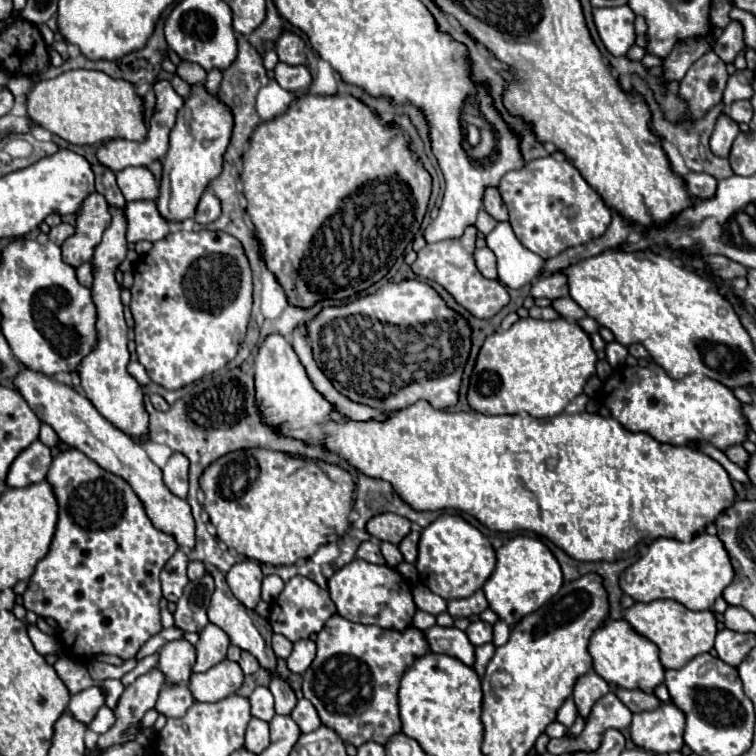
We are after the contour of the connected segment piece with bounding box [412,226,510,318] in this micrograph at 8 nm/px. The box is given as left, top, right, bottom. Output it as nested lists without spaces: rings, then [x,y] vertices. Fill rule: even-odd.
[[[468,226],[460,238],[436,242],[436,244],[426,244],[420,252],[416,262],[412,264],[412,270],[420,278],[428,278],[432,282],[438,282],[444,286],[464,308],[468,308],[476,318],[492,318],[496,316],[502,308],[510,304],[510,296],[506,286],[502,286],[498,280],[488,280],[484,278],[472,260],[474,252],[474,242],[476,242],[476,226]]]

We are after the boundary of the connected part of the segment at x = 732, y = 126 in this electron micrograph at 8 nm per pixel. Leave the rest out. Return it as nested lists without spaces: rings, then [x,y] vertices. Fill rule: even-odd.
[[[722,112],[716,120],[716,126],[714,126],[714,132],[712,132],[712,138],[710,138],[710,150],[716,156],[728,156],[730,146],[732,146],[734,138],[738,136],[738,132],[740,132],[738,124],[728,114]]]

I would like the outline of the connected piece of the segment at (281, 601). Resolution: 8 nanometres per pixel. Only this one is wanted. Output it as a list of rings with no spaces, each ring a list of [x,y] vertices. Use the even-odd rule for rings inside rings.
[[[294,576],[286,582],[282,594],[276,600],[276,610],[270,612],[270,626],[276,634],[286,636],[290,642],[318,634],[324,628],[324,622],[336,614],[336,604],[332,602],[328,590],[322,590],[316,582],[306,576]]]

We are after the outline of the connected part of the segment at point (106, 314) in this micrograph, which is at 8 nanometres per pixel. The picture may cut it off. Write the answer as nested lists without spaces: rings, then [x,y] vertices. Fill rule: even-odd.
[[[110,208],[112,212],[112,224],[106,228],[102,242],[96,246],[94,252],[94,284],[92,284],[92,300],[98,310],[98,344],[88,354],[80,368],[80,380],[86,398],[94,404],[94,408],[120,432],[128,434],[136,442],[148,442],[148,412],[144,408],[144,388],[128,374],[126,364],[130,360],[128,352],[128,338],[126,338],[126,322],[122,314],[122,302],[120,302],[120,286],[114,280],[114,272],[118,264],[126,258],[126,218],[120,208]]]

